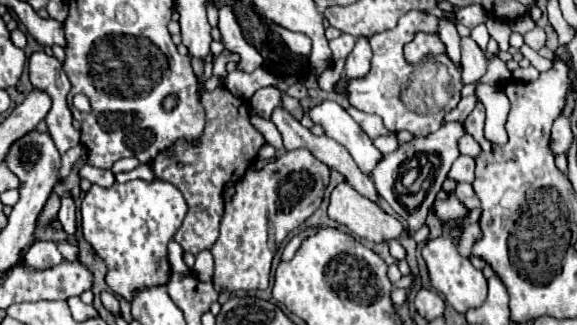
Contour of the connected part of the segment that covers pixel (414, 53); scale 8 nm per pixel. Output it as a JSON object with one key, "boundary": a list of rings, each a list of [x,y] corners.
{"boundary":[[[414,32],[414,38],[404,46],[404,58],[410,64],[420,62],[426,56],[438,56],[446,52],[438,32]]]}

